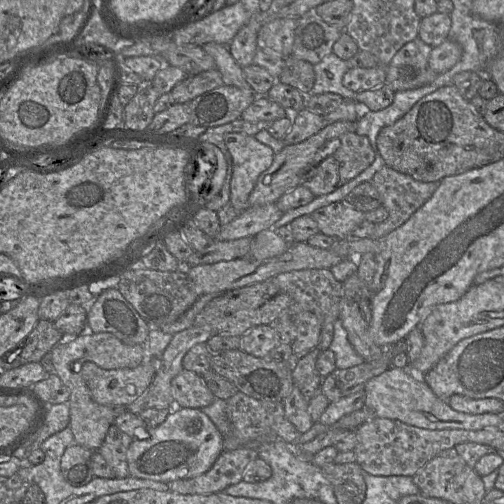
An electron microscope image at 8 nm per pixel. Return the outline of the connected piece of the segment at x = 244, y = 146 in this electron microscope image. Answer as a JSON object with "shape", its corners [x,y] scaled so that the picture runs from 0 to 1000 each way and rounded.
{"shape":[[[452,264],[444,286],[462,315],[456,403],[480,421],[494,411],[492,395],[512,351],[540,325],[546,302],[504,270]]]}

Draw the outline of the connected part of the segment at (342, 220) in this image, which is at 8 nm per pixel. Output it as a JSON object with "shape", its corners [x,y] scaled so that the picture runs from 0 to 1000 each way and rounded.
{"shape":[[[663,401],[625,417],[615,429],[629,440],[635,460],[671,478],[694,470],[696,460],[724,437],[724,423],[685,405]]]}

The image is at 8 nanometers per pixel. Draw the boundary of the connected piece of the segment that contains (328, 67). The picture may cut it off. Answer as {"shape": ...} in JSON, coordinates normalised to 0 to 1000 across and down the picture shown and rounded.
{"shape":[[[657,105],[621,131],[625,163],[617,187],[667,185],[685,198],[702,200],[706,185],[687,175],[679,165],[679,155],[692,137],[688,121]]]}

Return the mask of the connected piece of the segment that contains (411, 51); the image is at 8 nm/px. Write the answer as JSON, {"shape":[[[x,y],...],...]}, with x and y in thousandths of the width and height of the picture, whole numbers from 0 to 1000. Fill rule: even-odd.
{"shape":[[[831,73],[806,85],[766,139],[766,167],[782,181],[817,179],[857,165],[867,153],[849,127],[857,101]]]}

